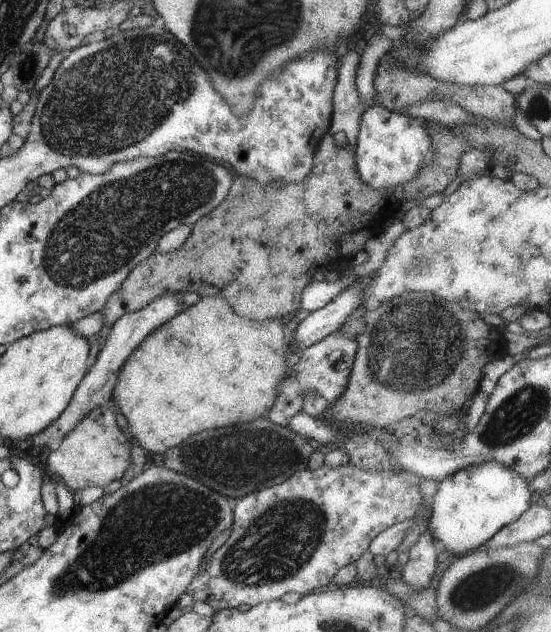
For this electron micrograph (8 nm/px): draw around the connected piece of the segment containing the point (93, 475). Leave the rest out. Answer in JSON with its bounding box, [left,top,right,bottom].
[47,405,131,492]

